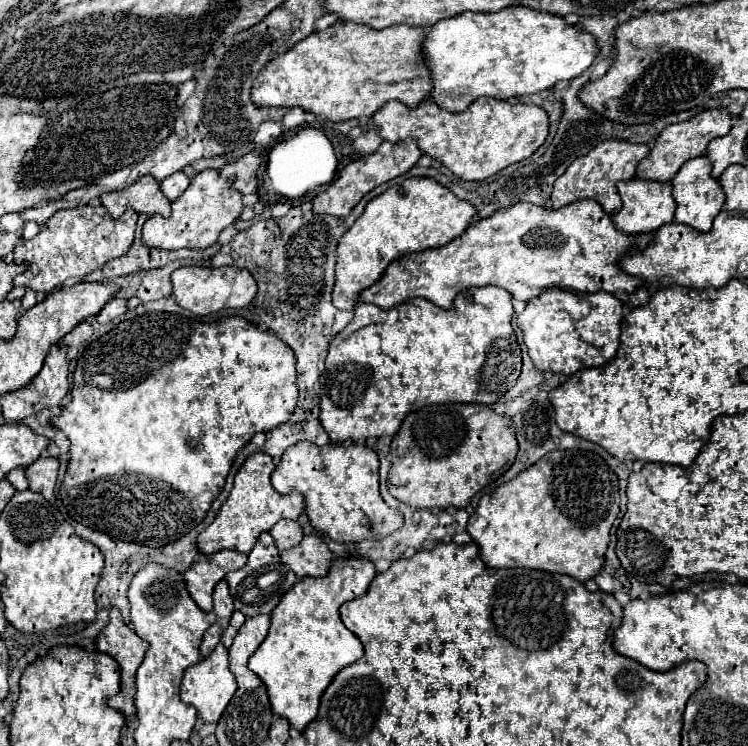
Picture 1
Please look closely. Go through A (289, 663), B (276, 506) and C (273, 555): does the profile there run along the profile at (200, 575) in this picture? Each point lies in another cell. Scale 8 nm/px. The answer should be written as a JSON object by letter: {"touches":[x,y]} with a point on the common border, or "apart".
{"A":"apart","B":{"touches":[224,549]},"C":{"touches":[237,569]}}

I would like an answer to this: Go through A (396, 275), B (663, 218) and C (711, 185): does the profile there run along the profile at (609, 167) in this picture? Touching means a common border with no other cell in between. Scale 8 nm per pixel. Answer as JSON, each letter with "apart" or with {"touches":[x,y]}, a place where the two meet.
{"A":{"touches":[582,199]},"B":{"touches":[619,194]},"C":"apart"}

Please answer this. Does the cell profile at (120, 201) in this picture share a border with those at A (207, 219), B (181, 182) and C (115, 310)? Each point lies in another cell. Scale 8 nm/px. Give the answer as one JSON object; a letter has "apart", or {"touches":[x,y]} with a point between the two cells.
{"A":{"touches":[161,214]},"B":{"touches":[163,193]},"C":"apart"}

